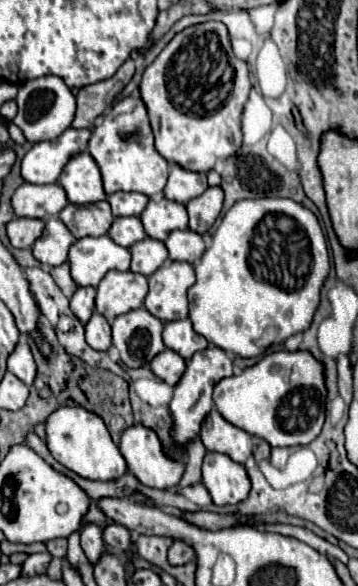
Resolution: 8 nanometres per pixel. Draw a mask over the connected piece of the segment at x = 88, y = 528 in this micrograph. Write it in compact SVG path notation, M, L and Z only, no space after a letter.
M87 523L81 529L81 547L83 547L87 559L91 563L95 563L101 557L101 553L105 551L105 543L103 543L103 537L101 537L101 527L97 527L93 523Z

